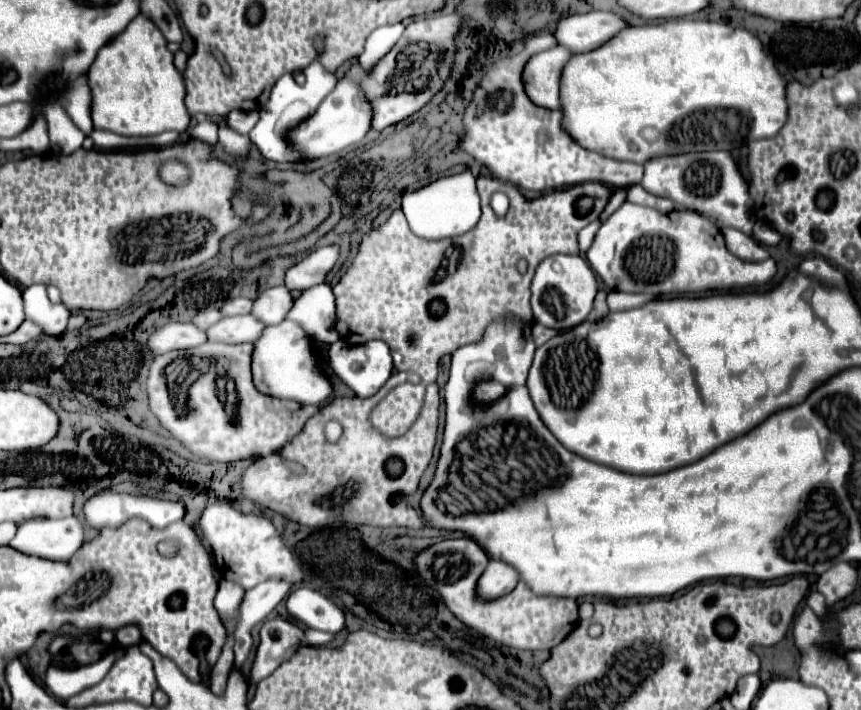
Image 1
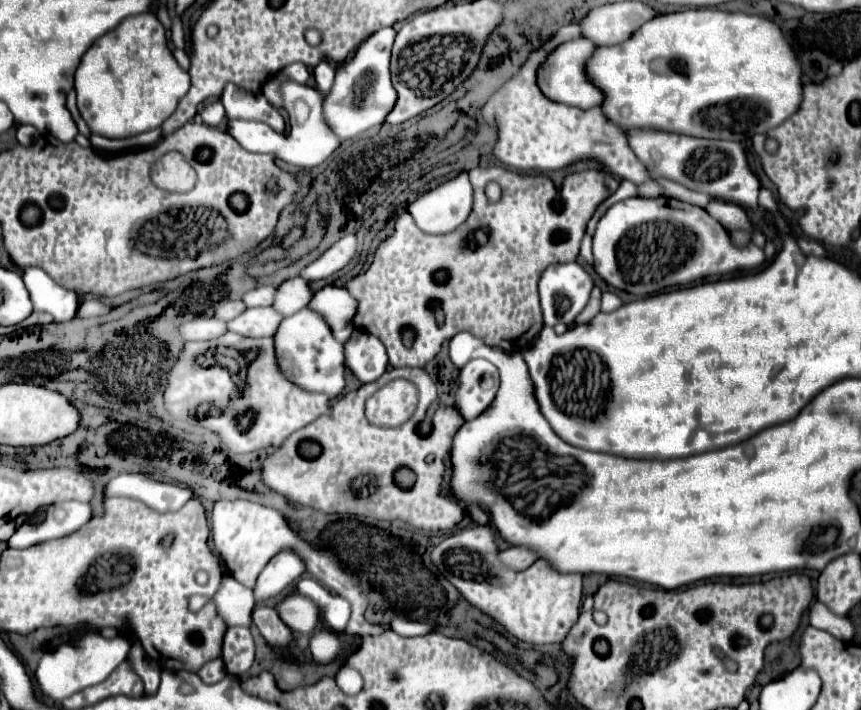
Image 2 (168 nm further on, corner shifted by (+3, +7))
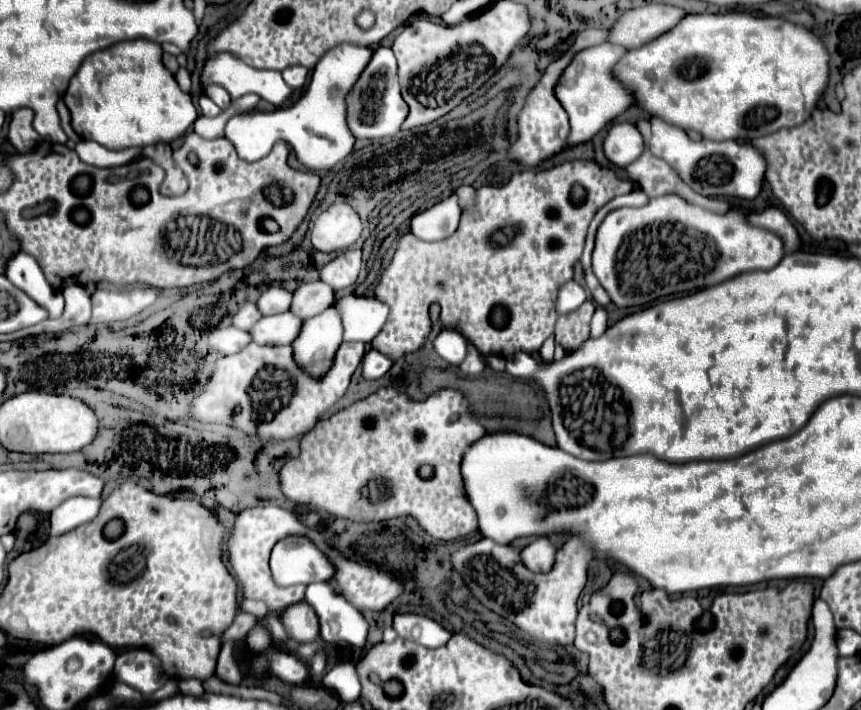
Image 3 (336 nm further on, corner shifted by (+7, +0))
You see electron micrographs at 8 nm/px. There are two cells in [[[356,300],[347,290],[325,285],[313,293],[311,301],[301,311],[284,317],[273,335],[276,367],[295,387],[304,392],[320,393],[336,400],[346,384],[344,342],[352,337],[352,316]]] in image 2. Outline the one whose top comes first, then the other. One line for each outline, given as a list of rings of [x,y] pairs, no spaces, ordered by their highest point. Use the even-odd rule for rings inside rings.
[[[325,285],[313,293],[311,301],[306,306],[318,312],[331,329],[332,335],[338,342],[346,342],[352,337],[352,316],[356,312],[356,300],[347,290],[334,285]]]
[[[303,307],[289,317],[284,317],[273,335],[276,367],[295,387],[304,392],[320,393],[336,400],[346,384],[344,343],[335,340],[331,329],[318,312]]]

